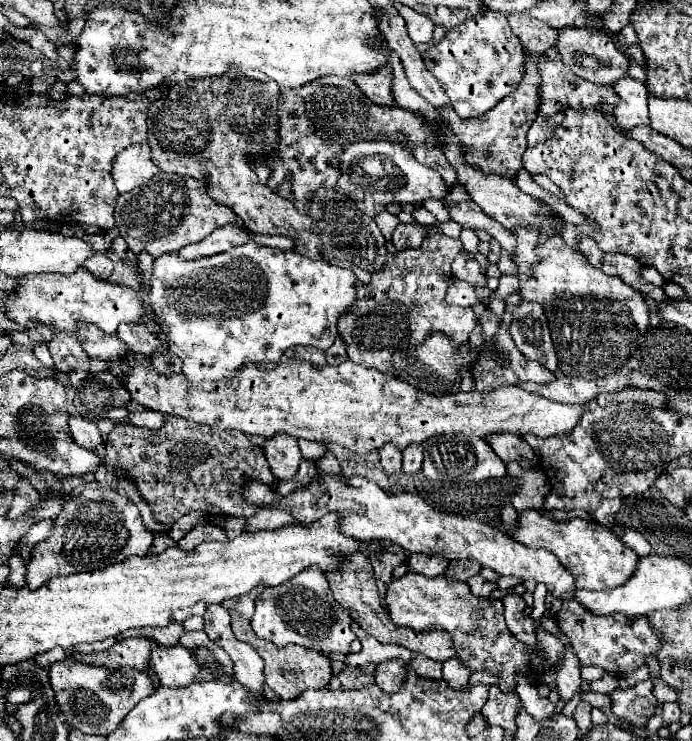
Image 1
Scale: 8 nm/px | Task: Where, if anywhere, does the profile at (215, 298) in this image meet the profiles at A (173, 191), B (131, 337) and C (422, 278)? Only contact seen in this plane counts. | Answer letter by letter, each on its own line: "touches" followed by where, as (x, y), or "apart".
A: touches (164, 254)
B: touches (167, 344)
C: touches (349, 309)

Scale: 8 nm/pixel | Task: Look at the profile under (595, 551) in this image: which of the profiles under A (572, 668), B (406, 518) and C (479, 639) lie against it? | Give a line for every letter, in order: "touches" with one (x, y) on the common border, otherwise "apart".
A: apart
B: touches (549, 552)
C: apart

